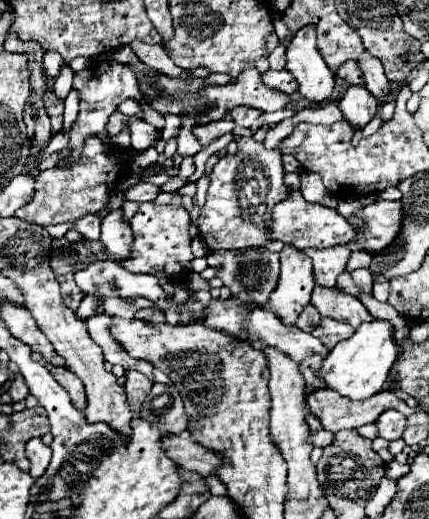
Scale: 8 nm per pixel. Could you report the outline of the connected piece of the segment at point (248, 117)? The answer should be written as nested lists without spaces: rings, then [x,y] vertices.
[[[237,107],[237,109],[233,109],[233,113],[231,113],[233,121],[235,121],[237,125],[241,125],[241,127],[251,127],[253,121],[255,121],[259,115],[261,115],[261,111],[249,109],[249,107]]]

